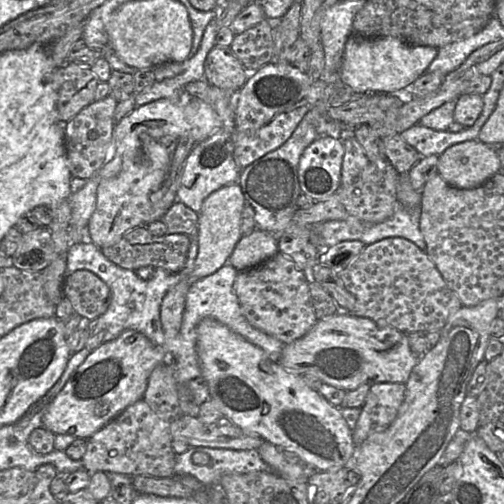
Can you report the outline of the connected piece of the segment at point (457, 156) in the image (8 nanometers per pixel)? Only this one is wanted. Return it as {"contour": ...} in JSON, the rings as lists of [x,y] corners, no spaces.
{"contour":[[[478,139],[449,147],[440,156],[438,173],[450,186],[473,189],[499,172],[498,151]]]}

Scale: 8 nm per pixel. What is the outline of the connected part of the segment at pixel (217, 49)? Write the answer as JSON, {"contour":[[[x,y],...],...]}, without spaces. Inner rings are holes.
{"contour":[[[215,45],[204,63],[205,80],[224,92],[236,94],[248,80],[249,74],[231,50],[231,46]]]}

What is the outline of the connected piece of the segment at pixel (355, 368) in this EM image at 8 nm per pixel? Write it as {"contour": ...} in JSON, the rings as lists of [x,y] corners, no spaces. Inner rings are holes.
{"contour":[[[339,311],[317,320],[306,335],[284,345],[279,363],[294,374],[313,375],[324,384],[351,391],[364,384],[405,384],[420,357],[410,349],[406,334],[392,327],[378,326],[371,319]]]}

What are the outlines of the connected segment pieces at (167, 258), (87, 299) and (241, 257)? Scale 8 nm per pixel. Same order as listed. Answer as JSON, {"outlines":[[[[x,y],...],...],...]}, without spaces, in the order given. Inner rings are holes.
{"outlines":[[[[146,226],[136,227],[114,245],[102,248],[103,255],[121,268],[136,271],[142,267],[161,268],[167,272],[178,273],[186,263],[191,238],[184,234],[152,235]]],[[[78,270],[67,275],[63,296],[84,322],[95,320],[103,315],[112,300],[110,288],[88,270]]],[[[255,229],[251,234],[241,236],[229,257],[238,272],[256,267],[279,252],[277,238],[266,231]]]]}

